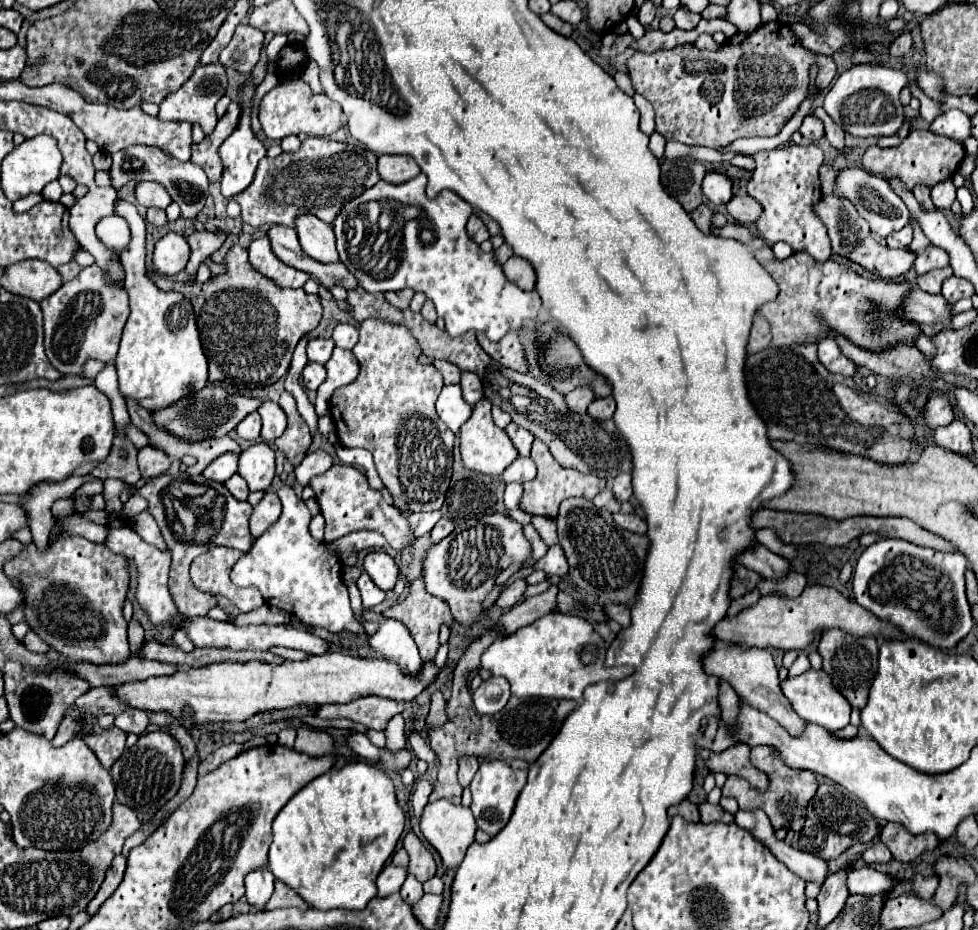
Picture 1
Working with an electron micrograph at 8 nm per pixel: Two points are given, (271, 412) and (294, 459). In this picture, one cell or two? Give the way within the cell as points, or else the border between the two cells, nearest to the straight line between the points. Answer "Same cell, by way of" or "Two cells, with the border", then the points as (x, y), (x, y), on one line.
Two cells, with the border (274, 442), (282, 436), (287, 428), (286, 413), (280, 408), (278, 403)

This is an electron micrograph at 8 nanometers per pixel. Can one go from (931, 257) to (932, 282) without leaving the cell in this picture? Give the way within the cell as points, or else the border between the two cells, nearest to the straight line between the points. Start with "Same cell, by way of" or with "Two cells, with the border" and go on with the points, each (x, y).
Two cells, with the border (918, 275), (927, 274), (932, 270), (940, 269), (941, 267), (945, 268), (949, 265)

